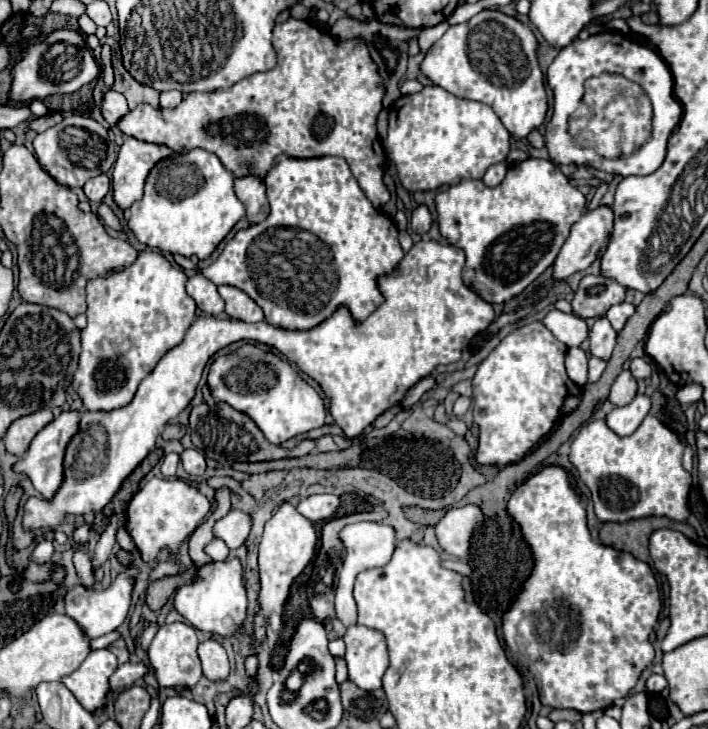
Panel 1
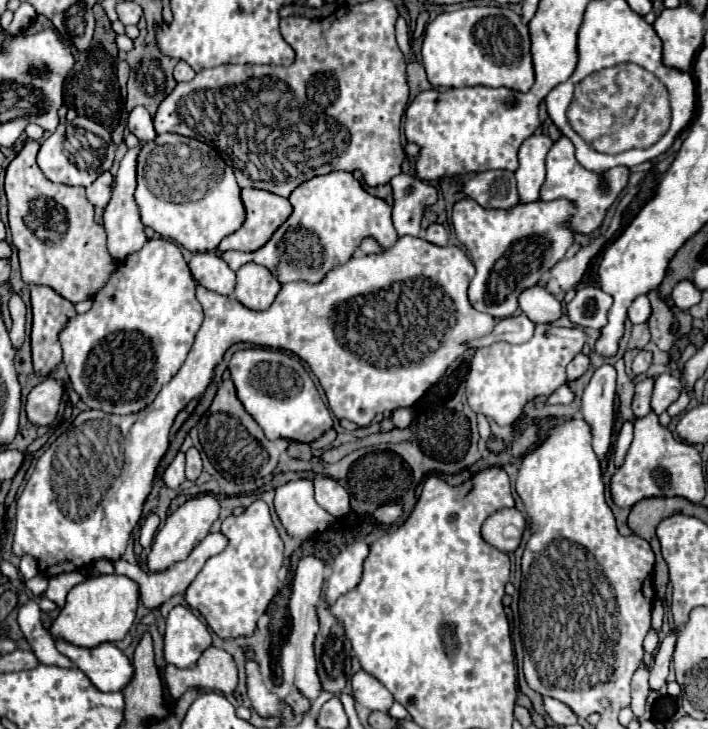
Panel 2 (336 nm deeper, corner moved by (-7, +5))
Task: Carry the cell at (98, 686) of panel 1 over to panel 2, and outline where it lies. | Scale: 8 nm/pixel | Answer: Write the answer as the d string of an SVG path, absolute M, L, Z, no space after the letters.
M55 638L55 648L65 654L73 666L83 670L101 692L121 692L133 678L133 664L111 642L81 648L67 640Z

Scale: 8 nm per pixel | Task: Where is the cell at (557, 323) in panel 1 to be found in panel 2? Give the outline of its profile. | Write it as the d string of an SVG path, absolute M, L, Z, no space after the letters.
M539 284L519 294L519 308L533 322L553 322L561 316L561 304Z

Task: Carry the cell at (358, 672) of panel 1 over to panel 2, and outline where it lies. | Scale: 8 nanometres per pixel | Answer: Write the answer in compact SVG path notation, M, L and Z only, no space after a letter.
M359 670L353 680L353 696L359 704L367 706L369 710L379 710L379 712L387 712L391 708L391 704L395 702L393 694L379 682L375 680L371 674L367 674L365 670Z

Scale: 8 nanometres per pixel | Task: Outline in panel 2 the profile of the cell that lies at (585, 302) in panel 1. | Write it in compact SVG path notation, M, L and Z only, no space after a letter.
M583 286L577 290L575 298L567 304L567 318L581 328L601 328L605 326L607 310L613 298L605 294L599 286Z

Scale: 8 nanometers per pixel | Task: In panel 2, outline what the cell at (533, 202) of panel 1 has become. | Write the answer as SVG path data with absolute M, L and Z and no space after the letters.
M469 198L459 200L453 206L453 228L477 270L469 284L471 306L493 318L513 316L521 290L539 284L573 244L573 232L567 228L569 214L573 214L573 206L561 200L537 200L509 210L485 210Z

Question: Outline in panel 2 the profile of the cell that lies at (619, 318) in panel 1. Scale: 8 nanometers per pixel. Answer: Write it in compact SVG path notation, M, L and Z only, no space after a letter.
M637 296L629 306L629 320L633 324L643 324L651 316L651 302L647 296Z

